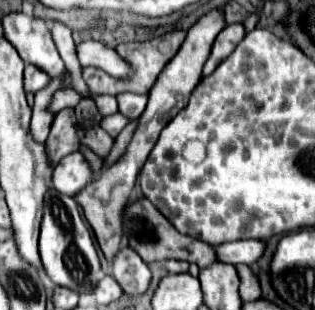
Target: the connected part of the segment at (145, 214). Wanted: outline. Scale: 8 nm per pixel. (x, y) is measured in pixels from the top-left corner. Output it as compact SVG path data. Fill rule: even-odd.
M135 198L131 200L125 210L123 210L123 222L125 222L125 236L129 238L129 246L143 258L143 262L161 262L161 260L185 260L185 262L195 262L199 268L209 266L215 262L215 252L213 246L207 242L195 240L187 234L177 232L177 228L147 200L147 198Z

